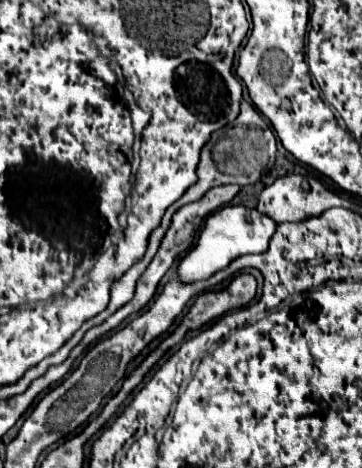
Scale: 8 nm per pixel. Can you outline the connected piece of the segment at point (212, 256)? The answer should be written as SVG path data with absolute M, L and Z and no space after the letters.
M226 206L206 218L198 242L180 258L176 276L182 284L192 284L196 280L206 280L208 276L224 270L232 260L244 254L262 254L268 250L268 242L274 230L274 220L260 214L258 210L246 210L244 206Z

